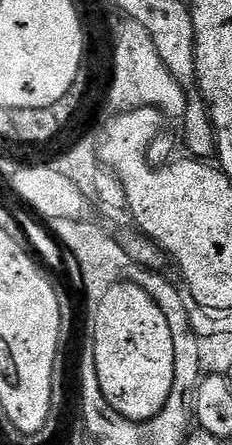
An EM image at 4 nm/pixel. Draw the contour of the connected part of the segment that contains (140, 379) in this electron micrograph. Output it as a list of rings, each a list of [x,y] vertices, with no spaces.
[[[132,281],[113,289],[97,313],[97,329],[91,340],[95,370],[107,403],[129,421],[145,422],[159,415],[175,383],[177,344],[172,339],[169,315],[159,311],[154,294]]]

